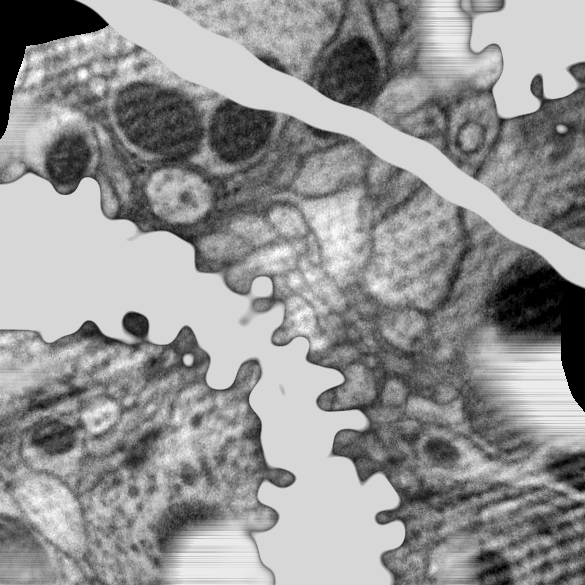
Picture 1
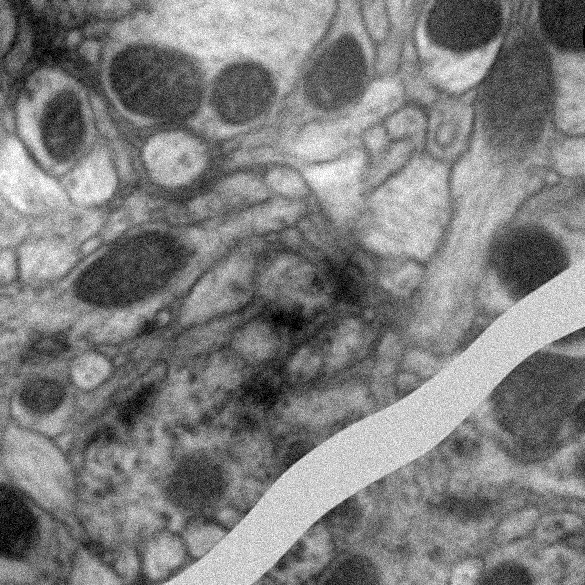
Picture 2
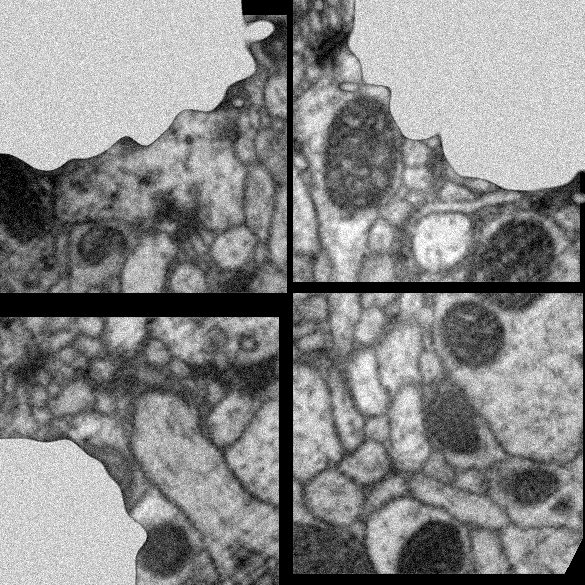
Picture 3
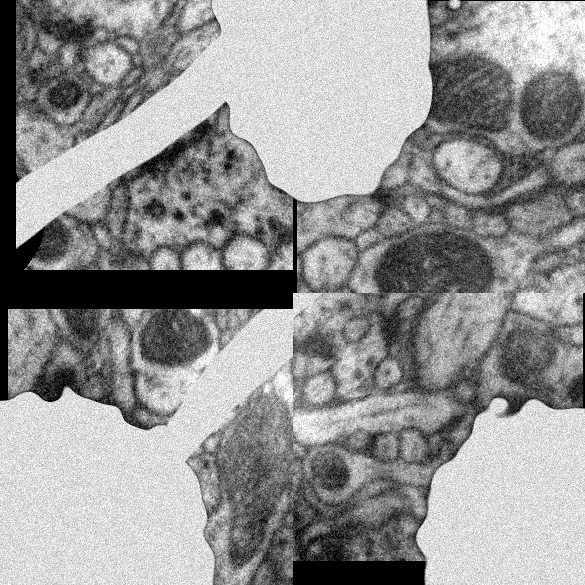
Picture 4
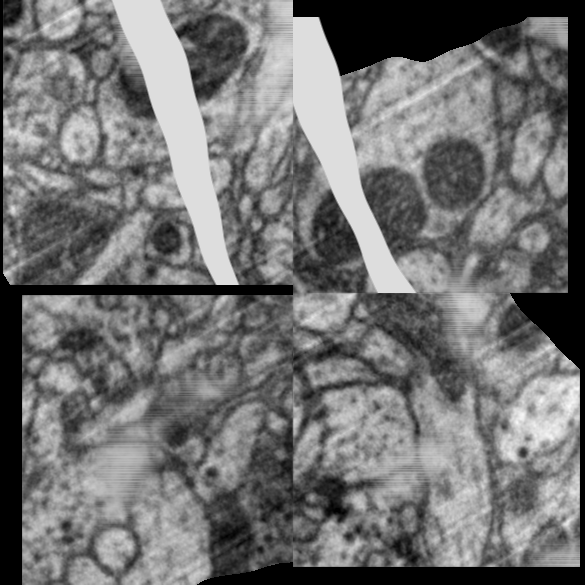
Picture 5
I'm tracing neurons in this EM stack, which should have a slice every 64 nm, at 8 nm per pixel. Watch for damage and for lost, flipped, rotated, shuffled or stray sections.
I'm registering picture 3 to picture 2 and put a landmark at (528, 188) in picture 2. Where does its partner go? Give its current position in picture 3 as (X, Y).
(226, 580)

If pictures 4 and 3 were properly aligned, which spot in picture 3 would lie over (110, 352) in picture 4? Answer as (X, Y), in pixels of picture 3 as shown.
(455, 489)

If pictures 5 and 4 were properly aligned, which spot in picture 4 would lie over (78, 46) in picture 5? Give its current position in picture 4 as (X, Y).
(380, 198)

